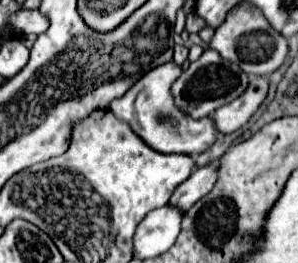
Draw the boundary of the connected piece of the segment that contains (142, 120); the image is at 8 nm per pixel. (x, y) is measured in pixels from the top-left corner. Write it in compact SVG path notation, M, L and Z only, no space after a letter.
M169 61L161 67L155 67L153 71L145 73L145 77L141 77L123 97L113 99L109 103L109 109L119 119L125 119L131 125L131 129L155 151L183 153L183 155L195 157L195 155L203 153L205 149L209 149L219 139L219 131L217 131L217 127L213 127L211 117L193 119L193 117L185 115L179 107L175 107L171 85L181 75L181 71L183 69L173 61Z

